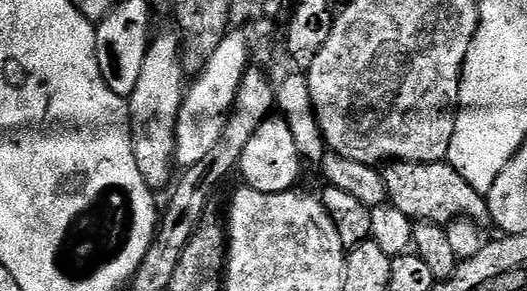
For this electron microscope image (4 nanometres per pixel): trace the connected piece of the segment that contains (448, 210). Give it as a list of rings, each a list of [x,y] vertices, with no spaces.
[[[393,161],[382,170],[387,197],[412,222],[427,222],[447,227],[459,218],[472,221],[480,227],[490,226],[491,215],[487,210],[484,194],[473,191],[457,171],[446,161]]]

